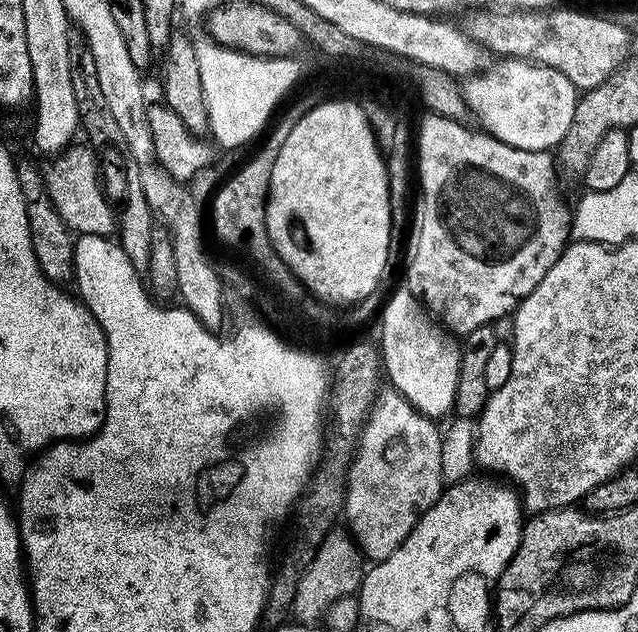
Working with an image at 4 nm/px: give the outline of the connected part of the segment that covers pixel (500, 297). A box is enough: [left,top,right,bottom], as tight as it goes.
[406,111,573,334]

